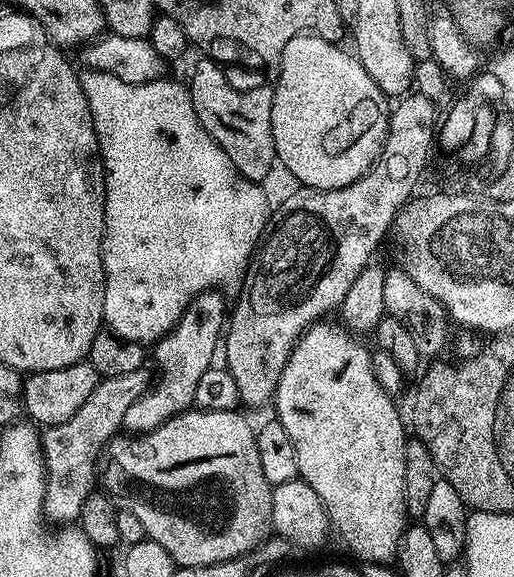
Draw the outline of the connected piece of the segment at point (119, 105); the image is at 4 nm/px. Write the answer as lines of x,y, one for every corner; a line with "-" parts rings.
88,69
80,72
81,84
83,85
83,93
87,93
87,105
91,109
91,117
95,125
95,133
99,141
99,149
101,150
101,160
105,162
105,232
103,233
103,245
101,246
101,256
103,257
103,269
105,270
105,296
103,297
103,313
105,314
103,323
108,330
114,331
119,337
123,337
127,341
135,341
142,345
156,344
157,340
165,336
176,323
181,320
183,313
189,307
189,302
196,295
201,295
204,291
212,291
221,284
234,279
240,280
245,274
246,267
249,266
249,260
253,258
254,251
257,250
257,244
261,242
261,236
265,233
265,228
269,226
269,217
271,214
271,203
269,207
269,199
265,196
265,187
259,183
253,183
247,177
243,177
239,173
239,169
235,169
235,165
231,165
231,157
227,157
227,153
223,153
223,149
219,149
219,145
207,133
207,129
203,129
203,125
199,125
199,117
195,117
195,109
191,105
191,97
189,96
189,88
184,82
176,83
170,77
162,77
160,79
152,79
150,83
124,83
119,81
119,77
111,77
111,73
99,73

